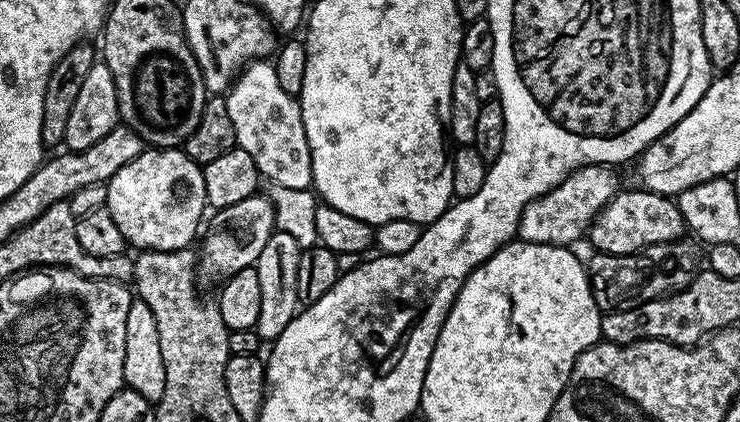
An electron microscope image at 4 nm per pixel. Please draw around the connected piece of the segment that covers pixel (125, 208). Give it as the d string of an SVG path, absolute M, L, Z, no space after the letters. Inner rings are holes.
M152 148L144 151L138 158L134 158L134 162L122 166L122 170L114 174L106 187L106 207L114 222L118 222L122 238L131 247L133 244L136 250L182 250L193 243L191 240L195 238L196 231L197 236L201 231L208 202L204 170L180 148ZM172 191L176 191L176 200L171 196Z

